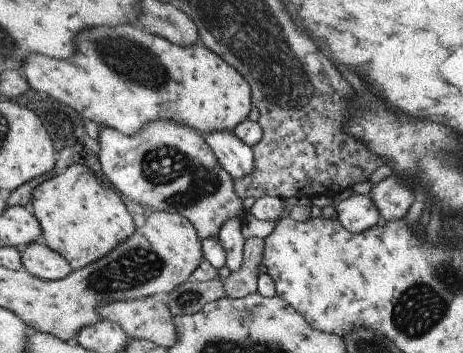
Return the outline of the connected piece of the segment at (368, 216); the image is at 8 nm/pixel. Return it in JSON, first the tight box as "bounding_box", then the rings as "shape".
{"bounding_box":[335,194,380,233],"shape":[[[352,194],[335,206],[337,219],[350,233],[362,233],[380,221],[380,213],[369,194]]]}

